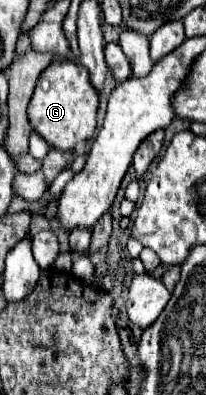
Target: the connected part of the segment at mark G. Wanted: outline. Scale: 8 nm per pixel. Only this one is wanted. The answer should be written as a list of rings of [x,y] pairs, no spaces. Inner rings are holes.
[[[54,59],[40,75],[38,85],[34,89],[28,117],[32,129],[42,133],[48,145],[70,151],[82,147],[96,129],[96,111],[98,111],[98,93],[94,93],[94,85],[90,85],[90,75],[76,61]]]

